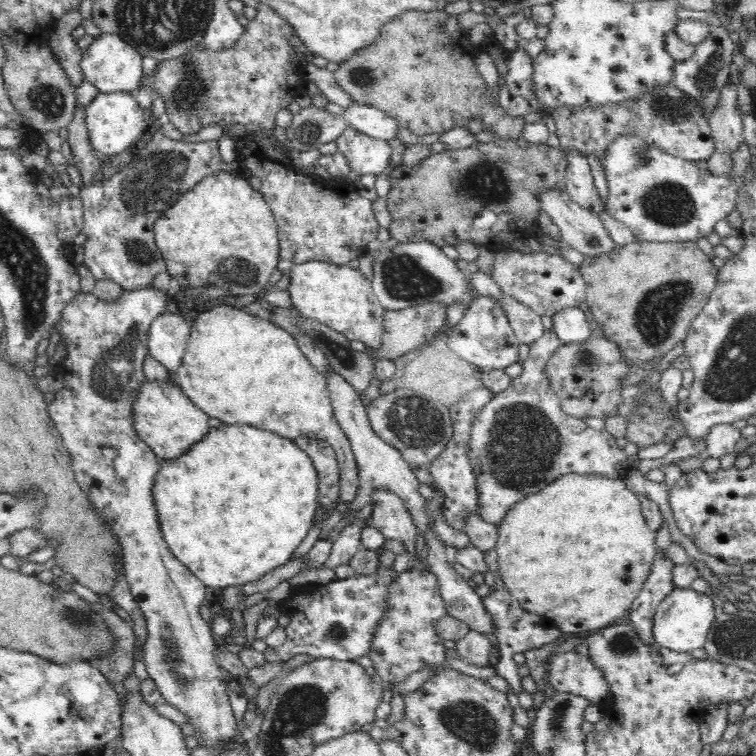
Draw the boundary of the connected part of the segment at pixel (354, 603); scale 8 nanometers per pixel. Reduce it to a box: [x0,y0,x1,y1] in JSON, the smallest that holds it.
[263,566,396,662]

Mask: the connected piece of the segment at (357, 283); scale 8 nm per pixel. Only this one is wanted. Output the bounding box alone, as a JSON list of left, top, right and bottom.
[288,260,386,347]

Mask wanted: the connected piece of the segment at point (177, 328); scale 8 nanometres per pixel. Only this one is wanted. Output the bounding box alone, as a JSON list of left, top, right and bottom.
[148,309,190,374]

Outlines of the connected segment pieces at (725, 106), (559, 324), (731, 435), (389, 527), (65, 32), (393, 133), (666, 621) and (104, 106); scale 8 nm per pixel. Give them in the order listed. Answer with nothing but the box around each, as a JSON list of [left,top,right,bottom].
[[709,82,745,154],[552,308,593,345],[705,422,743,459],[370,487,417,565],[50,10,85,87],[342,101,400,143],[654,588,716,653],[85,92,153,156]]

